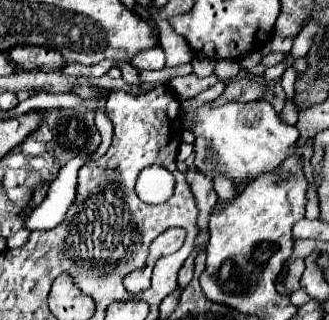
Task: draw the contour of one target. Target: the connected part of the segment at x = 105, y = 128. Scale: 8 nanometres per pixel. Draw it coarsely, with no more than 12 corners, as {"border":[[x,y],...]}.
{"border":[[106,99],[97,104],[95,126],[101,144],[90,160],[103,156],[112,142],[113,125],[105,114]]}

